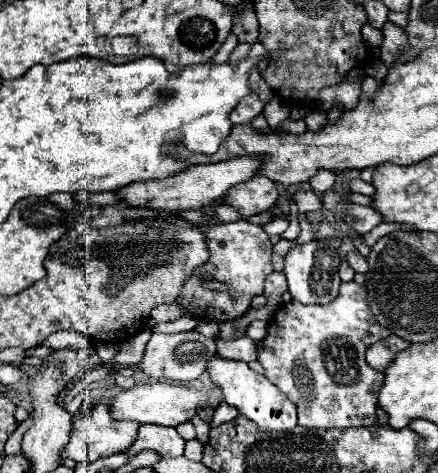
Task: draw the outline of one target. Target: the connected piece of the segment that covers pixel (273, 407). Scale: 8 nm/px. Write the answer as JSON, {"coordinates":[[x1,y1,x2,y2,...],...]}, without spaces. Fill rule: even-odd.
{"coordinates":[[212,357,208,361,208,373,222,389,224,401,236,407,242,417,254,421,260,431,292,431,296,427,296,405,292,405,284,393,280,393,264,375,254,373,246,363]]}

